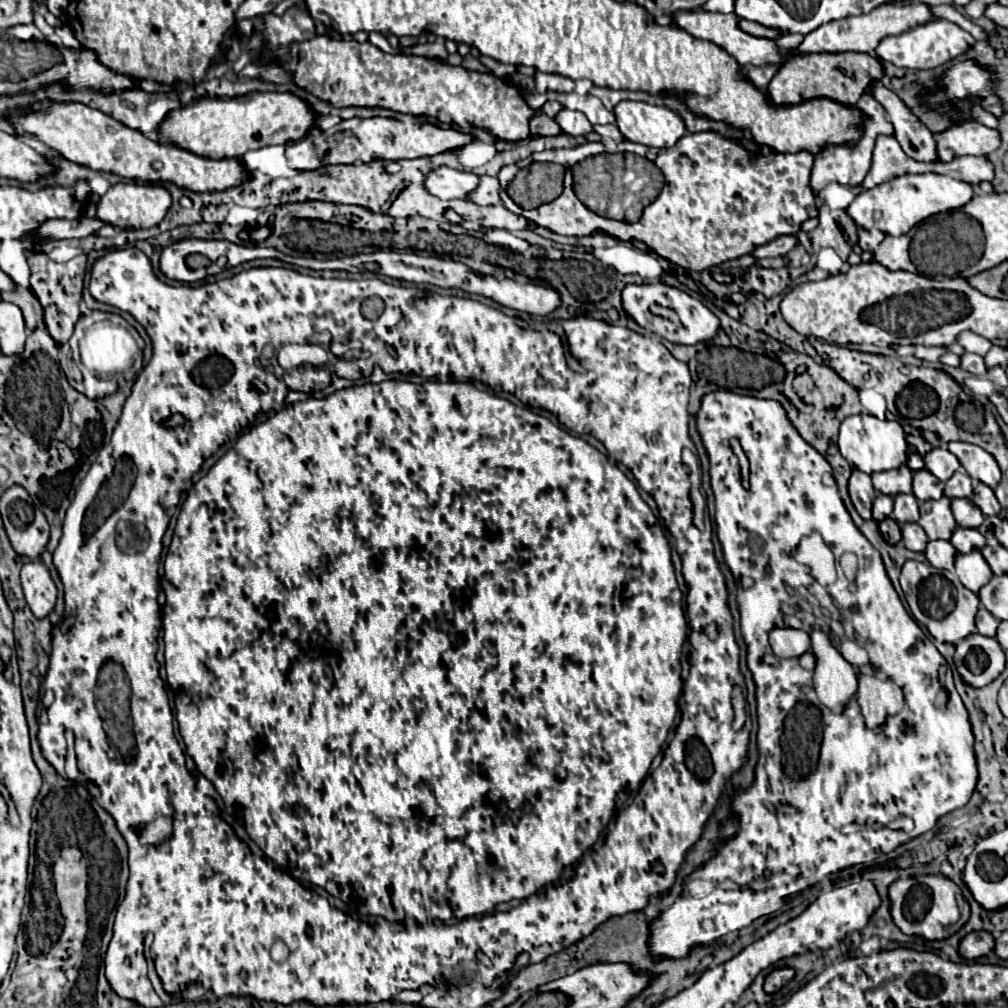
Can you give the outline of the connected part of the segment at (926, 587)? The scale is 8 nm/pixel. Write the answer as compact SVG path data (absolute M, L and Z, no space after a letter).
M905 562L901 570L901 588L907 598L913 618L923 624L937 642L957 644L975 632L975 614L979 610L979 596L959 582L953 572L937 570L927 562Z

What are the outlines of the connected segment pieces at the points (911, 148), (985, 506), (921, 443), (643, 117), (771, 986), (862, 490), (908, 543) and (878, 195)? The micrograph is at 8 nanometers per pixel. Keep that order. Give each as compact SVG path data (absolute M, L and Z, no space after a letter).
M871 82L869 94L887 110L893 126L895 126L895 138L905 150L907 156L921 160L921 162L931 162L937 160L935 154L935 140L929 128L915 116L915 112L887 86L881 82Z
M983 482L975 484L971 500L977 507L981 508L981 512L985 516L998 515L999 510L1001 510L1001 506L999 506L999 502L995 498L994 491L987 484L983 484Z
M907 436L907 442L909 442L909 446L915 450L915 452L919 452L921 456L925 456L933 446L925 440L925 438L921 438L921 436Z
M623 100L613 112L621 134L649 148L673 146L687 132L683 118L667 106Z
M779 968L779 970L773 970L767 978L765 978L765 992L767 994L775 994L775 992L779 992L789 980L793 980L793 976L795 976L795 970L791 970L791 968Z
M853 470L849 478L849 496L863 520L871 520L871 506L875 500L875 488L871 484L871 476L859 470Z
M901 524L901 534L903 534L905 548L913 552L923 552L929 542L925 530L919 524Z
M933 172L905 174L905 176L897 176L889 182L885 182L881 186L875 186L873 190L861 192L851 202L847 212L859 228L865 228L865 230L879 228L885 234L901 236L901 234L907 234L915 224L923 222L925 218L929 218L933 214L961 208L973 196L975 196L975 188L971 184L967 184L963 180L955 180L951 176L941 176L941 174L933 174Z

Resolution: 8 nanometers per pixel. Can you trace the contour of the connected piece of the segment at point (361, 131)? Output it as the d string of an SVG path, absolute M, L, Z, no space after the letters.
M351 118L345 120L341 124L341 130L345 132L339 134L337 128L333 130L325 130L317 136L311 138L311 152L307 152L307 136L295 144L287 144L285 146L285 156L287 162L293 170L301 170L301 172L313 172L317 168L321 168L323 164L355 164L355 162L371 162L371 160L407 160L407 158L421 158L421 156L435 156L441 152L449 152L455 148L461 148L465 144L475 142L477 138L473 134L465 134L453 128L439 128L435 124L413 124L413 122L399 122L393 118Z

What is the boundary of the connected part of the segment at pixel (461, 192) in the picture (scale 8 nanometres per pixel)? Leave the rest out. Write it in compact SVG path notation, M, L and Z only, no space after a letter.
M441 166L427 174L425 184L433 196L441 200L453 200L453 198L463 198L467 192L471 192L477 186L477 180L479 176L473 172Z

